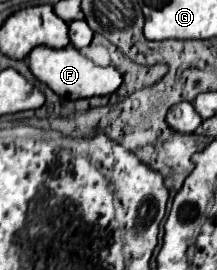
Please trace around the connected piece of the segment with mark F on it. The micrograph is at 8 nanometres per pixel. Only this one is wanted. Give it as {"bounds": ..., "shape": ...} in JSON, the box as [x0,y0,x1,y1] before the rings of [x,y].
{"bounds":[28,46,122,100],"shape":[[[36,46],[28,54],[28,66],[30,66],[30,72],[42,84],[46,84],[58,96],[70,98],[70,100],[92,98],[92,96],[108,96],[108,94],[116,92],[118,86],[122,84],[122,76],[114,66],[106,66],[106,68],[96,66],[84,54],[80,54],[80,50],[76,50],[72,46],[66,46],[66,48],[60,48],[60,50],[48,48],[48,46]]]}

